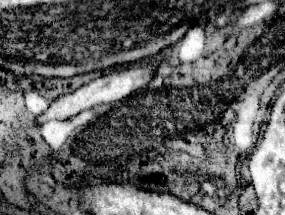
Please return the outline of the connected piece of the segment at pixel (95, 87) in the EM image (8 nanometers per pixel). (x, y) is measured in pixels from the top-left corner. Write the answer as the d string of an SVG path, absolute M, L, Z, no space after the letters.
M146 66L146 68L128 68L128 70L116 68L116 70L112 70L110 74L104 74L104 76L96 78L96 80L80 86L78 90L74 90L74 92L70 92L70 94L58 96L54 102L50 102L48 110L36 118L36 124L44 124L44 122L48 122L48 120L68 120L68 118L74 118L76 114L80 114L80 112L84 112L84 110L92 110L94 106L108 104L108 102L112 104L112 102L124 100L124 98L128 98L132 92L136 92L136 90L140 90L144 84L148 84L148 80L150 80L154 74L156 74L156 70L154 70L152 66Z

